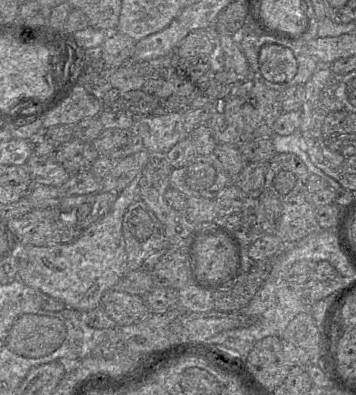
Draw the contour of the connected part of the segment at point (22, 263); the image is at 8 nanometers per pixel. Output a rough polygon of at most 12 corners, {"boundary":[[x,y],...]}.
{"boundary":[[136,178],[75,241],[22,246],[17,279],[82,313],[129,271]]}

